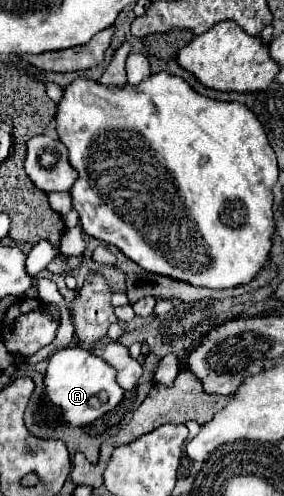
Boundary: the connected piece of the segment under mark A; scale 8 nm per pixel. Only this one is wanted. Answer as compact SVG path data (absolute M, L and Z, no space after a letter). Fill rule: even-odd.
M68 347L56 351L44 375L44 393L40 411L36 411L34 421L36 425L70 425L70 427L84 427L102 417L104 413L112 411L122 401L122 387L116 383L116 371L104 361L92 355L90 351ZM54 409L54 411L50 411Z

